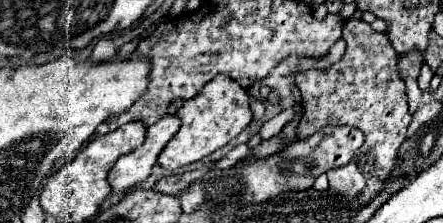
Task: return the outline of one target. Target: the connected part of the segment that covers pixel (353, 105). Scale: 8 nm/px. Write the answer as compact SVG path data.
M349 17L343 23L343 39L347 51L335 65L327 69L309 69L297 73L295 83L301 89L303 117L297 127L297 137L307 139L313 133L331 125L353 125L365 133L361 155L355 155L347 165L329 169L329 189L345 195L349 201L357 199L359 207L367 205L383 187L383 179L395 167L395 155L405 131L411 123L403 79L397 73L397 53L385 33L377 33L359 17Z

